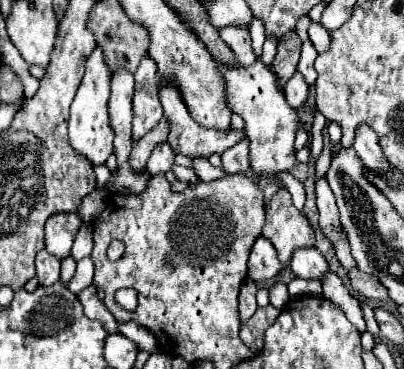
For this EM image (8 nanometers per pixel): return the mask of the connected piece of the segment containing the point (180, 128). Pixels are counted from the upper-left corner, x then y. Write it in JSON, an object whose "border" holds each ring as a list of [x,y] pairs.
{"border":[[[173,84],[163,86],[161,92],[159,92],[159,96],[161,96],[161,104],[163,104],[163,110],[165,110],[165,116],[167,116],[169,122],[171,122],[171,134],[169,134],[169,140],[167,140],[167,142],[171,144],[171,148],[173,148],[175,152],[181,152],[181,154],[191,156],[191,158],[195,158],[195,156],[207,158],[207,156],[211,156],[211,154],[215,154],[215,152],[217,152],[217,154],[223,154],[227,148],[235,146],[235,144],[241,142],[245,136],[243,130],[209,130],[209,128],[199,126],[199,124],[189,116],[187,108],[183,106],[183,100],[181,100],[181,96],[179,96],[179,90],[177,90]]]}

